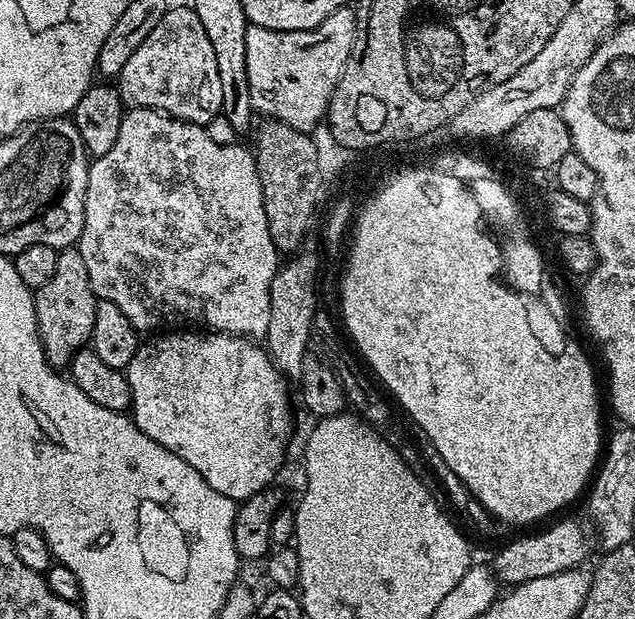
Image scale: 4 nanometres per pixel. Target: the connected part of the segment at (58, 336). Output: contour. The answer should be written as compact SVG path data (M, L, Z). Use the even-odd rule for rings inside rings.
M78 248L57 252L57 267L53 279L34 290L37 331L45 351L45 359L56 371L70 366L72 355L90 342L95 322L96 295L89 283L89 270L81 259Z

